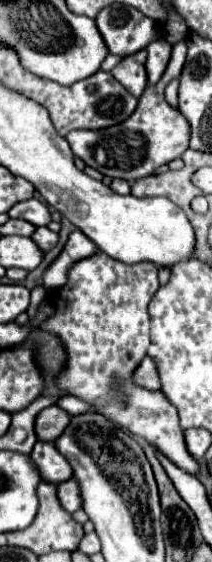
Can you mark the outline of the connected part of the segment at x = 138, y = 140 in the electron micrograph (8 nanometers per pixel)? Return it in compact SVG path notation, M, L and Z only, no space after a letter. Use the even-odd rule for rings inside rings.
M181 40L173 45L171 60L169 60L165 74L161 76L161 80L155 86L145 88L131 118L127 118L125 122L121 122L117 126L105 128L105 130L69 132L69 146L77 158L81 158L87 166L93 166L95 170L99 170L101 174L105 174L109 178L123 178L123 180L111 182L111 188L119 194L129 194L131 180L149 176L149 172L153 172L155 166L169 164L171 160L179 158L189 148L189 124L187 124L185 116L179 110L171 108L163 98L165 86L181 74L181 68L186 61L187 49L186 40Z

